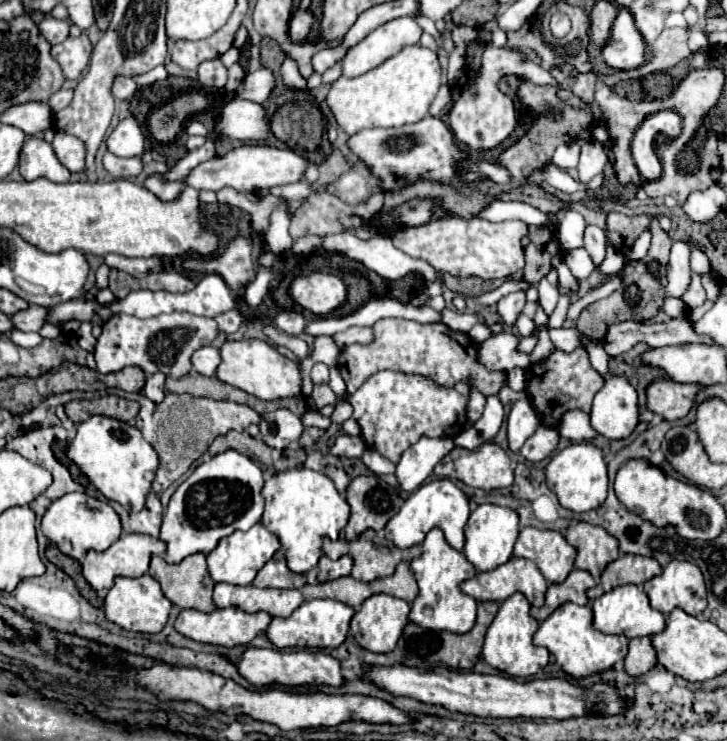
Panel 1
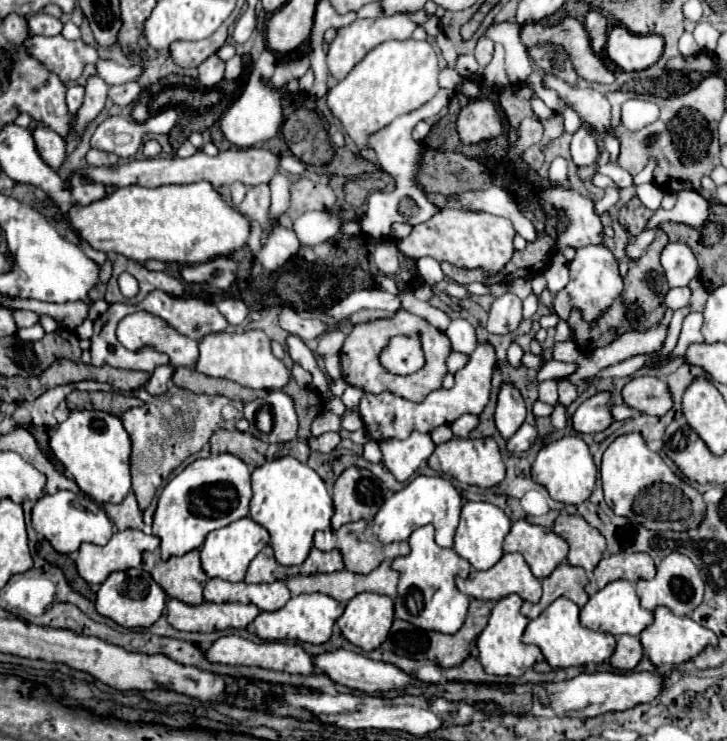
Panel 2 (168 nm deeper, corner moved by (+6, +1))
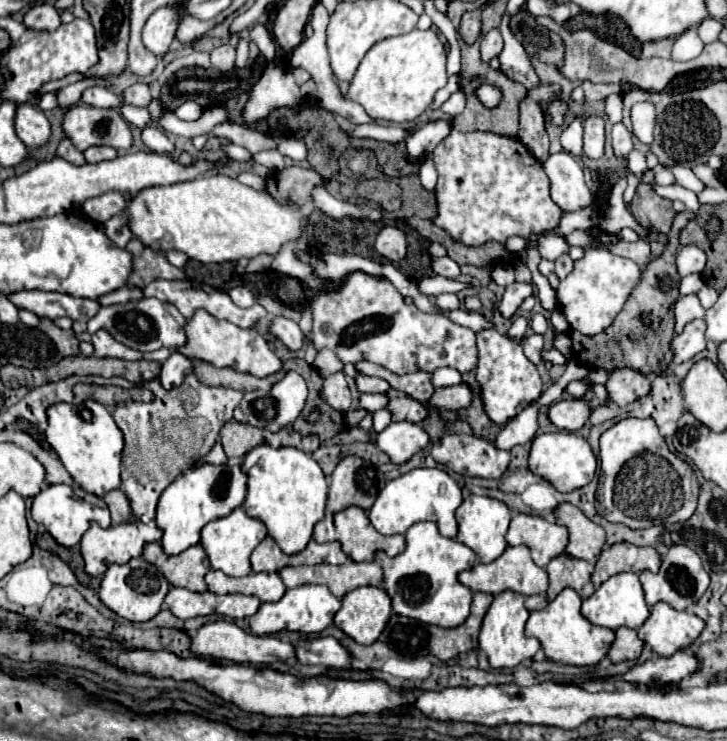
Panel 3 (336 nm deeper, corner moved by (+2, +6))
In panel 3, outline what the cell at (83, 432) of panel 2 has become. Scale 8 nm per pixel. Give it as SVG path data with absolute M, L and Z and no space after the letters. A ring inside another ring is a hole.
M83 401L79 405L55 403L47 407L47 421L47 443L53 447L67 473L83 491L103 497L107 491L117 489L121 485L123 433L115 425L107 407L97 401Z

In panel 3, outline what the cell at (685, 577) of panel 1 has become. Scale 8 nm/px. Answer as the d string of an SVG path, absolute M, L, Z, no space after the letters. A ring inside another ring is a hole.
M675 545L669 549L669 553L663 557L663 565L661 565L659 573L643 571L639 575L639 579L641 579L643 591L645 591L645 601L649 607L653 607L659 601L665 601L677 611L683 611L689 605L697 603L709 587L709 575L701 565L699 555L691 547L685 547L685 545Z

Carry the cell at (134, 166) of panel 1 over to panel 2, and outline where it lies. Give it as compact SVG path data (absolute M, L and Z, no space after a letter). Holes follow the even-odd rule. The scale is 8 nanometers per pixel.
M91 148L89 154L87 154L89 166L115 166L117 160L119 158L115 154L109 154L109 152L103 152L103 150L95 150L95 148Z

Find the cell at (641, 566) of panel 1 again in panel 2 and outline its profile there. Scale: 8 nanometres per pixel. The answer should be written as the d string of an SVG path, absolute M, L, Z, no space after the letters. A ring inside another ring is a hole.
M613 554L597 564L593 576L599 588L605 588L615 580L651 580L655 576L655 564L649 554Z

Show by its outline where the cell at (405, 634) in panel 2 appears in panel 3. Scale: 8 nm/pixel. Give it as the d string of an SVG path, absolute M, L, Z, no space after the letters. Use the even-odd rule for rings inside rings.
M475 593L473 595L473 603L471 603L471 615L467 617L467 621L455 629L443 629L443 627L435 627L435 625L425 625L419 621L413 621L409 617L401 617L401 615L393 615L387 629L383 631L383 641L389 645L389 649L393 649L395 653L403 655L403 657L425 657L425 655L435 655L441 661L453 659L463 651L469 651L477 645L477 637L479 637L479 629L481 629L481 621L489 609L493 601L493 595L489 593Z

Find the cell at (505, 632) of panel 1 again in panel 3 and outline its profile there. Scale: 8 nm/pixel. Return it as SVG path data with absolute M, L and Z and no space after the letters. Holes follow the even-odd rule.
M503 591L495 595L489 611L485 613L483 625L481 625L481 635L479 635L479 649L487 655L489 665L493 669L511 669L519 665L525 659L531 659L539 649L541 643L537 639L529 639L525 635L525 623L529 617L529 611L523 605L525 597L515 591Z

